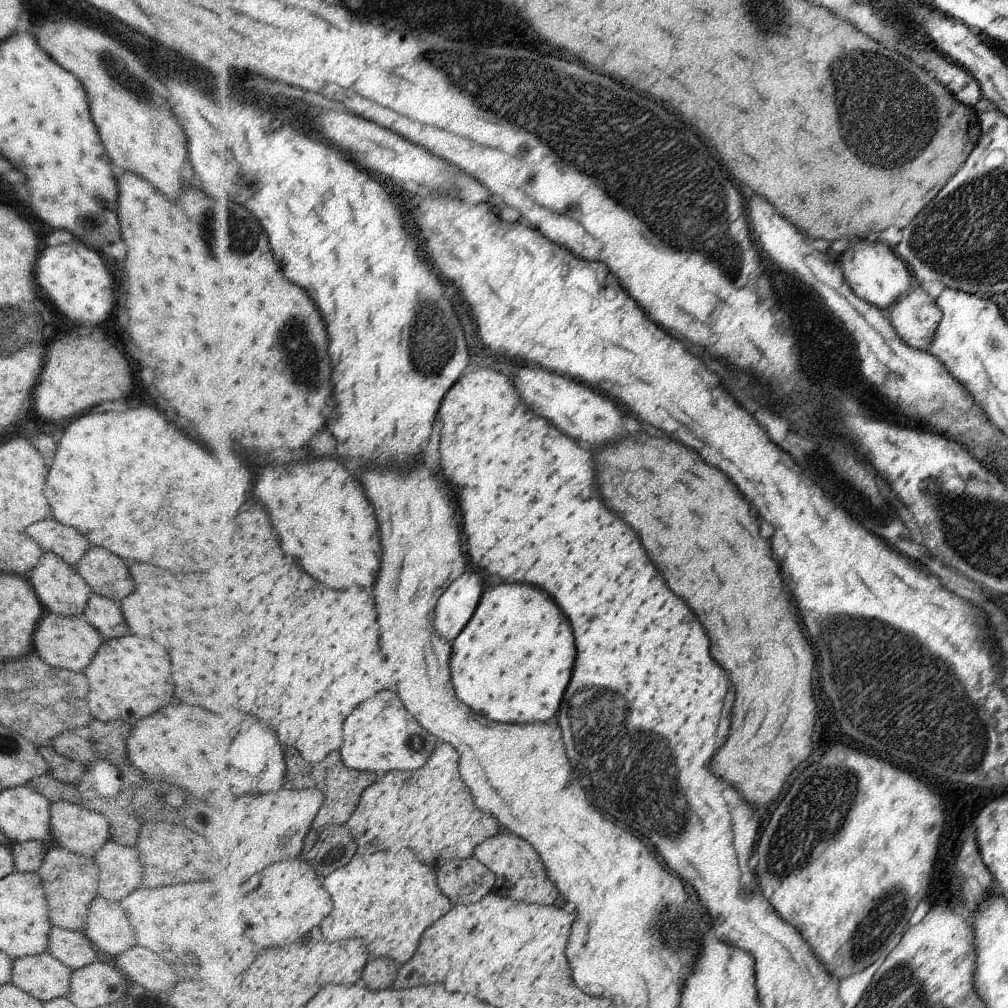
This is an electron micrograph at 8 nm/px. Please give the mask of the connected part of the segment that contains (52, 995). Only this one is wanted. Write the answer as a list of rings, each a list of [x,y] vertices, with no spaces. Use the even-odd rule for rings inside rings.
[[[47,950],[36,956],[13,961],[9,981],[45,1003],[68,994],[72,973],[71,968]]]

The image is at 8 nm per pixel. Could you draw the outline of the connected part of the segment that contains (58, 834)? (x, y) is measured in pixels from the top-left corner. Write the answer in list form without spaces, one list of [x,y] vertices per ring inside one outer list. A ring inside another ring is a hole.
[[[51,803],[49,821],[49,834],[60,847],[88,858],[111,838],[106,816],[76,803]]]

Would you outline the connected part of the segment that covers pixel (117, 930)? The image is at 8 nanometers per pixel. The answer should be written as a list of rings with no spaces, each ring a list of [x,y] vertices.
[[[102,896],[90,903],[83,933],[98,952],[115,957],[137,944],[135,930],[124,907]]]

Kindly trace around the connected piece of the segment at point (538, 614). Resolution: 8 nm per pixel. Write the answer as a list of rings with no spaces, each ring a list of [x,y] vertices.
[[[498,584],[486,590],[486,596],[482,596],[482,608],[479,603],[466,632],[462,632],[462,636],[458,636],[454,642],[454,686],[466,706],[474,708],[474,712],[490,716],[494,722],[548,722],[558,714],[562,706],[564,690],[572,678],[574,660],[576,646],[570,622],[550,596],[544,590],[528,584]]]

